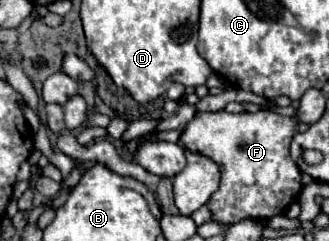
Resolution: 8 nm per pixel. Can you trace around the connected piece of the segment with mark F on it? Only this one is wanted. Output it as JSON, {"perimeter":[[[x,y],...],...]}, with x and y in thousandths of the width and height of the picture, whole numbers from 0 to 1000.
{"perimeter":[[[650,461],[650,469],[596,469],[596,485],[559,527],[553,585],[578,627],[608,627],[614,643],[632,643],[669,685],[675,751],[669,784],[638,817],[632,859],[644,876],[644,917],[705,934],[736,909],[790,909],[815,917],[833,892],[863,892],[888,842],[906,834],[918,801],[918,718],[888,676],[881,651],[881,585],[900,552],[906,485],[863,485],[839,477],[827,461],[784,461],[784,469],[687,469],[687,461]]]}

